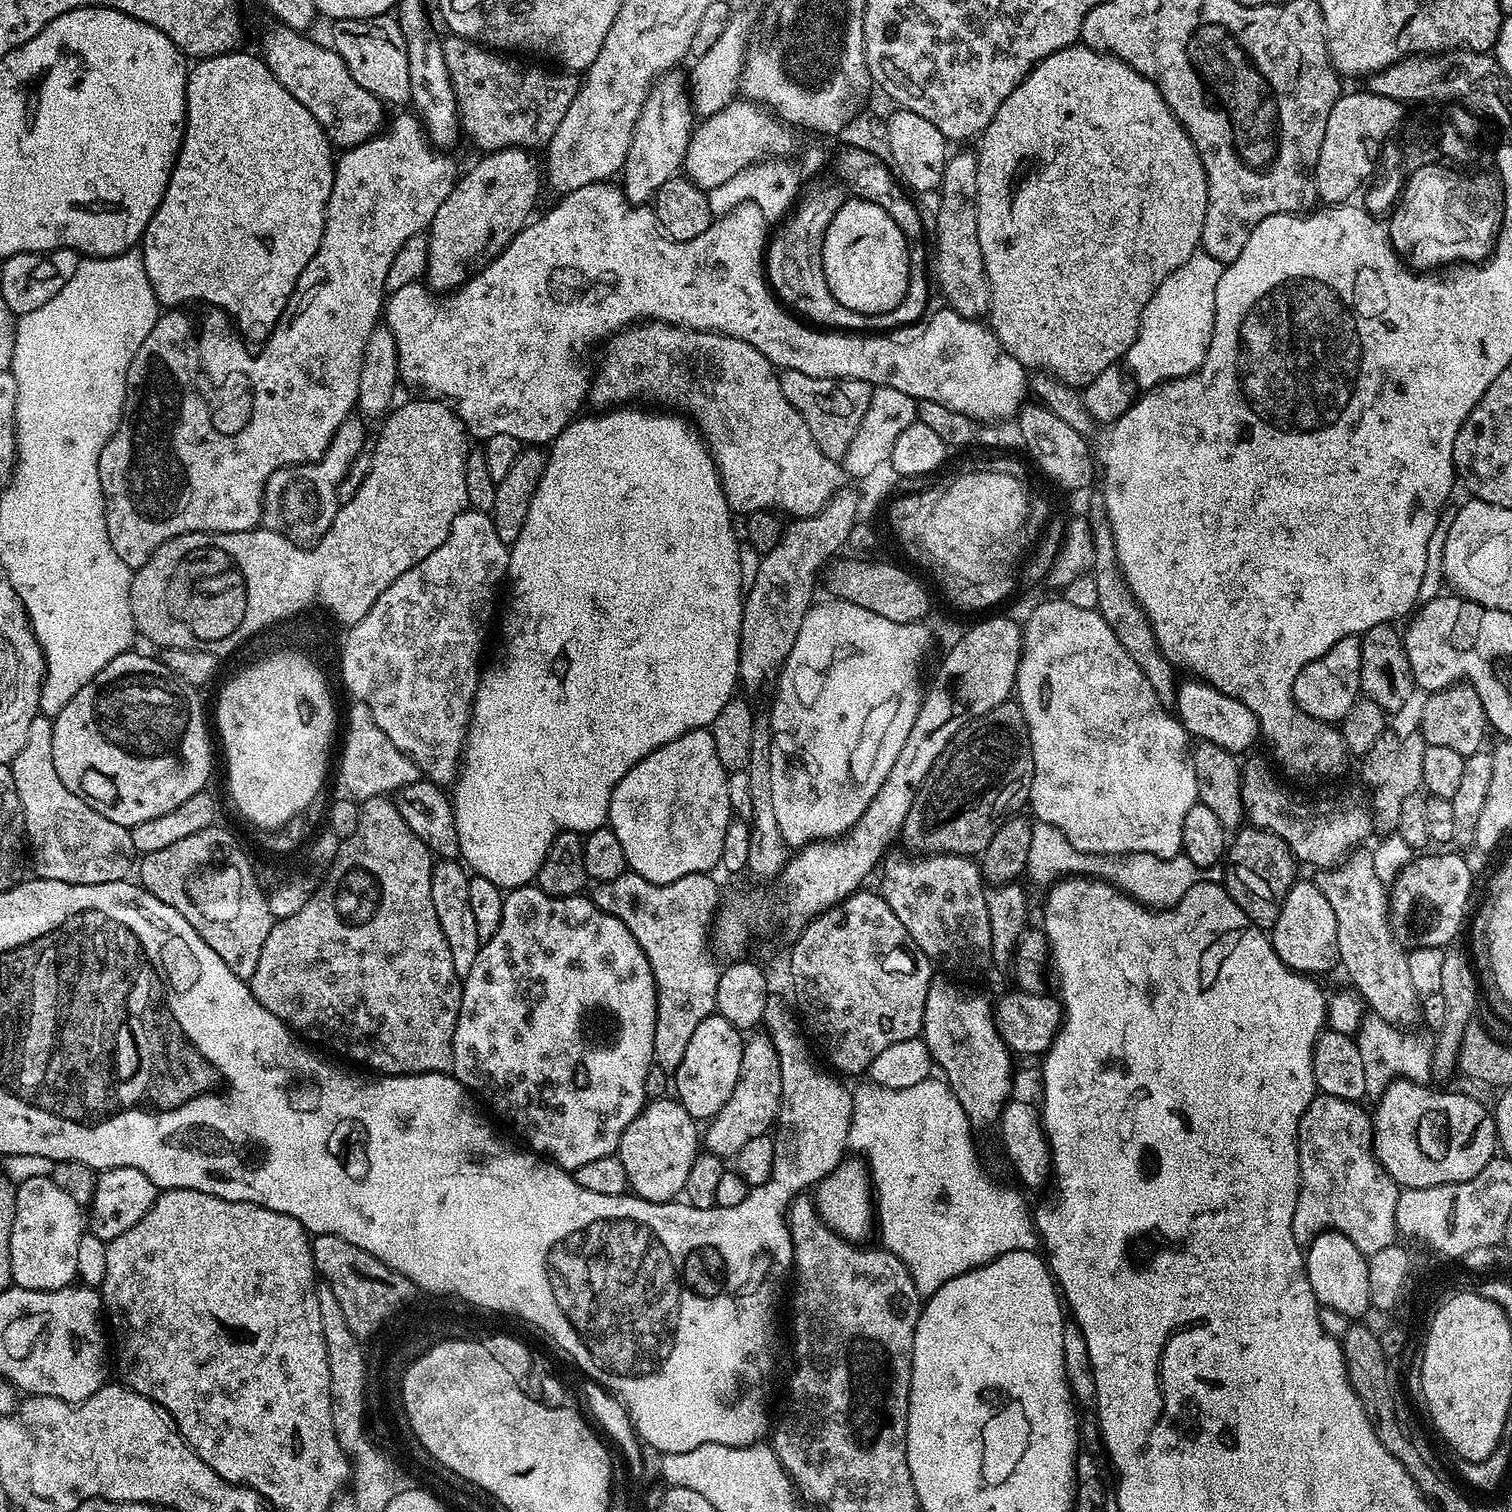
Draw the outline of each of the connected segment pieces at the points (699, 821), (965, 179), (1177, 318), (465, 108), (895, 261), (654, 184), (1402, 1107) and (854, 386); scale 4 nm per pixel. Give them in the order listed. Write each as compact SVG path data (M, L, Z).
M708 728L682 734L682 738L674 738L674 742L666 742L666 746L642 758L642 762L614 786L608 811L607 827L618 834L629 869L655 884L678 882L678 878L686 878L686 874L711 873L711 868L715 869L722 858L726 826L734 819L730 794L726 794L727 781L728 773L722 762L718 762L714 738Z
M976 152L949 155L944 163L944 177L938 189L940 205L936 208L936 280L945 296L947 307L965 316L967 320L980 320L988 314L988 276L984 272L982 246L978 246L978 218L976 217Z
M1198 250L1178 270L1174 270L1164 279L1162 286L1154 290L1154 298L1146 302L1140 319L1140 329L1136 340L1130 346L1126 357L1126 365L1132 371L1132 376L1141 384L1141 389L1155 388L1165 380L1175 380L1178 376L1188 376L1197 372L1202 362L1208 357L1208 347L1212 341L1214 330L1214 294L1218 290L1218 282L1222 278L1225 265L1218 262L1218 258L1210 258L1203 250Z
M448 34L442 40L442 58L446 58L456 95L460 127L484 154L504 148L533 150L539 144L547 145L578 91L578 80L572 77L575 75L551 76L544 68L527 68L504 56L507 55L461 36Z
M859 198L845 199L844 205L833 212L822 246L824 280L842 306L866 315L894 310L908 292L908 245L910 241L898 228L890 214L874 202Z
M678 70L663 73L648 91L642 114L634 126L630 150L622 169L622 187L631 204L644 206L655 197L658 186L677 175L684 165L689 138L694 131L694 109L688 84Z
M1397 1079L1375 1101L1374 1106L1376 1112L1374 1111L1372 1122L1372 1143L1376 1150L1376 1159L1401 1189L1464 1183L1474 1178L1497 1155L1495 1115L1483 1103L1457 1090L1435 1092L1427 1083L1415 1084L1412 1081Z
M783 369L779 373L782 394L786 394L786 402L802 414L802 422L814 434L814 442L818 442L818 450L826 454L826 458L837 462L843 461L846 450L870 406L873 385L861 380L827 380L814 378L810 374L802 374L798 370Z

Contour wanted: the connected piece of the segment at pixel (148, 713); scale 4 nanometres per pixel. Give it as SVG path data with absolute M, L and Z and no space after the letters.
M129 650L110 661L90 683L82 686L82 690L78 690L78 694L74 694L74 698L70 698L70 702L66 702L62 714L55 716L52 722L54 770L58 770L58 778L62 778L66 790L78 794L78 798L82 798L86 802L86 806L98 810L98 814L102 814L102 818L110 818L110 822L118 822L123 828L129 830L138 822L150 822L150 818L159 818L162 814L170 814L170 810L182 806L182 802L186 802L186 798L194 798L194 794L205 791L209 787L208 779L212 776L212 740L208 737L210 724L209 721L208 724L204 721L204 708L200 705L199 698L196 697L199 696L197 689L176 679L171 670L160 663L159 659L152 657L151 660L150 657L143 656L142 653L136 651Z

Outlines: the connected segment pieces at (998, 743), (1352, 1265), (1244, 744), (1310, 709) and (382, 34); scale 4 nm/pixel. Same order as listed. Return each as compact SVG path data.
M1005 702L994 706L994 710L990 710L986 714L971 720L966 726L962 726L962 730L958 730L954 734L954 738L946 746L946 750L942 750L942 754L934 762L934 766L930 770L930 774L924 779L924 783L916 788L916 797L910 806L910 814L906 814L904 824L900 828L899 839L904 840L904 844L909 848L909 853L915 854L917 857L925 856L966 856L969 858L979 857L980 853L986 850L986 846L990 846L990 838L994 838L994 834L998 834L998 830L1007 820L1011 820L1013 816L1021 811L1020 807L1028 804L1028 787L1032 784L1032 775L1034 774L1034 758L1032 757L1032 747L1028 741L1028 728L1024 725L1024 715L1020 709L1019 703Z
M1326 1231L1313 1238L1306 1248L1308 1281L1316 1295L1317 1305L1337 1311L1349 1318L1364 1318L1372 1308L1368 1257L1340 1232Z
M1207 682L1179 685L1177 706L1175 711L1187 730L1189 737L1197 741L1214 742L1214 746L1222 746L1222 750L1233 754L1247 753L1255 740L1260 736L1260 721L1256 715L1242 702L1219 692Z
M1359 635L1347 636L1334 642L1334 646L1330 646L1330 650L1322 654L1322 658L1307 664L1302 674L1294 678L1294 698L1297 706L1306 714L1324 720L1327 724L1343 721L1350 706L1354 706L1354 702L1362 696L1360 691L1361 666L1362 650Z
M385 14L382 16L371 16L365 20L338 20L331 25L332 40L331 47L336 49L336 53L346 62L346 70L362 86L362 90L370 90L385 105L391 104L405 105L408 101L406 94L410 94L410 62L406 54L406 42L400 29L400 21L395 15Z

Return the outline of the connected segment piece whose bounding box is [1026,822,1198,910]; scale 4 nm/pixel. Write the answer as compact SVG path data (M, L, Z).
M1039 822L1032 824L1026 876L1043 886L1051 886L1061 878L1095 878L1115 885L1123 895L1153 910L1171 908L1198 883L1198 870L1194 862L1183 854L1170 860L1139 854L1095 856L1089 852L1079 852L1070 846L1070 842L1066 842L1057 828Z

